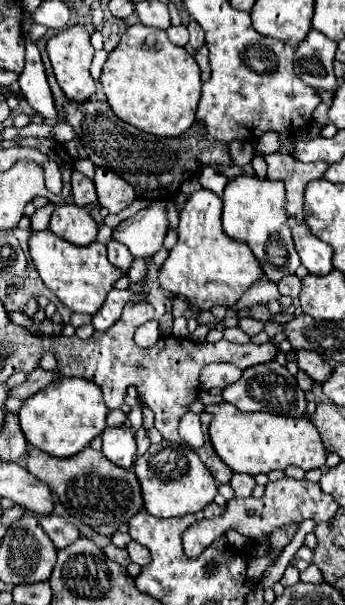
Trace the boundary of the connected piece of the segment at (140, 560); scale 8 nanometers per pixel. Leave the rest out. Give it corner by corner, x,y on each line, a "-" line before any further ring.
130,542
130,544
126,546
126,550
128,550
128,554
130,554
132,562
136,562
136,564
140,564
140,566
146,566
146,564
150,562
150,554
148,554
148,548
140,546
138,542

